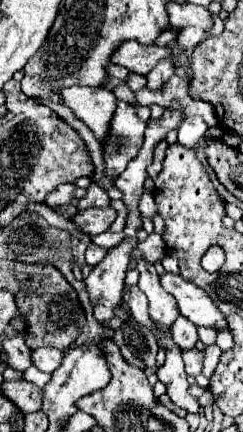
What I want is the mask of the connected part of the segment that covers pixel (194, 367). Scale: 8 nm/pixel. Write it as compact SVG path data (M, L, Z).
M192 348L192 350L184 350L182 352L184 364L186 364L186 374L188 376L198 376L202 372L202 362L204 362L204 352Z

